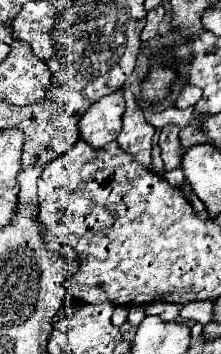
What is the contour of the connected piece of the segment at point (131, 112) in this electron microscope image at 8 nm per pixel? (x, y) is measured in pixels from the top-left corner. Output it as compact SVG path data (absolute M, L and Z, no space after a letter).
M124 89L124 99L126 99L126 113L122 117L122 131L116 141L122 151L126 151L134 157L136 163L150 167L152 137L154 137L156 129L146 121L132 91Z

